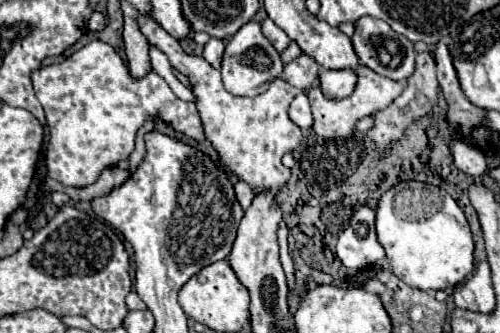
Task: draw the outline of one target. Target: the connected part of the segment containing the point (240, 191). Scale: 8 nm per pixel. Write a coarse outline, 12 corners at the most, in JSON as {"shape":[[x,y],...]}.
{"shape":[[237,182],[235,196],[241,208],[247,210],[251,200],[253,192],[245,182]]}

